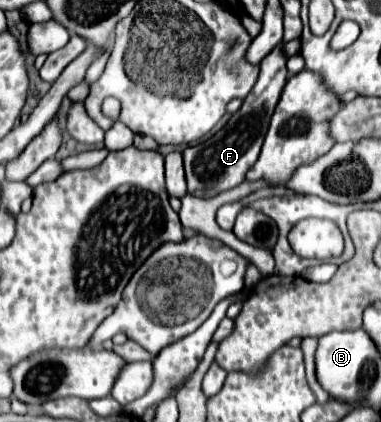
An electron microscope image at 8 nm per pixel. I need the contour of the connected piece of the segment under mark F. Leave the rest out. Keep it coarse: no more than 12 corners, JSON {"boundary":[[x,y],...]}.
{"boundary":[[281,47],[243,107],[183,151],[187,189],[211,199],[245,181],[289,77]]}

